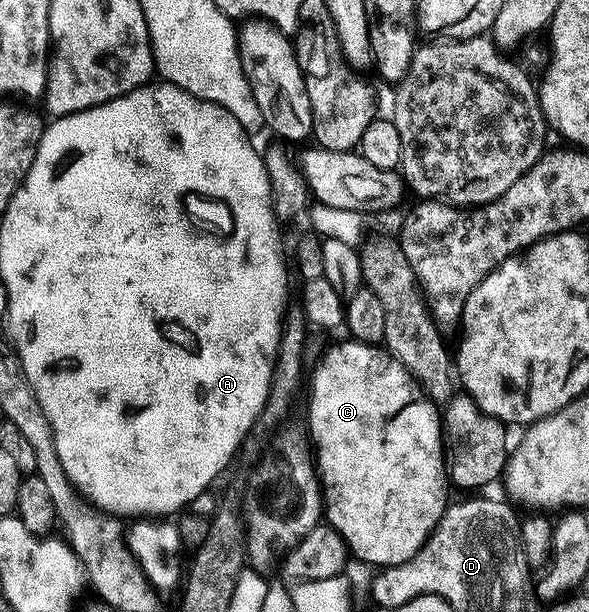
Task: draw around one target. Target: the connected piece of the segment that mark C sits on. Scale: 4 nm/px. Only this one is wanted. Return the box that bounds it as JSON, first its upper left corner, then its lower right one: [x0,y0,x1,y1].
[305,341,449,568]

